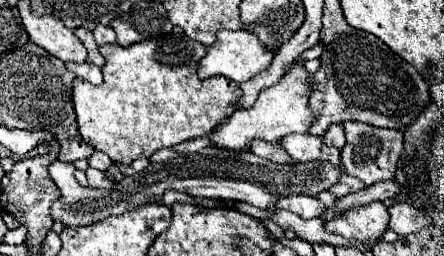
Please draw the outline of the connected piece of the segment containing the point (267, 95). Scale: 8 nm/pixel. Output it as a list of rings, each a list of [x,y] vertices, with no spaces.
[[[297,62],[275,86],[265,88],[257,102],[249,110],[235,110],[227,122],[219,124],[211,134],[211,140],[219,148],[247,148],[253,138],[263,138],[267,142],[279,142],[283,136],[293,132],[307,132],[315,122],[315,114],[309,108],[309,96],[313,88],[309,84],[309,72],[303,62]]]

